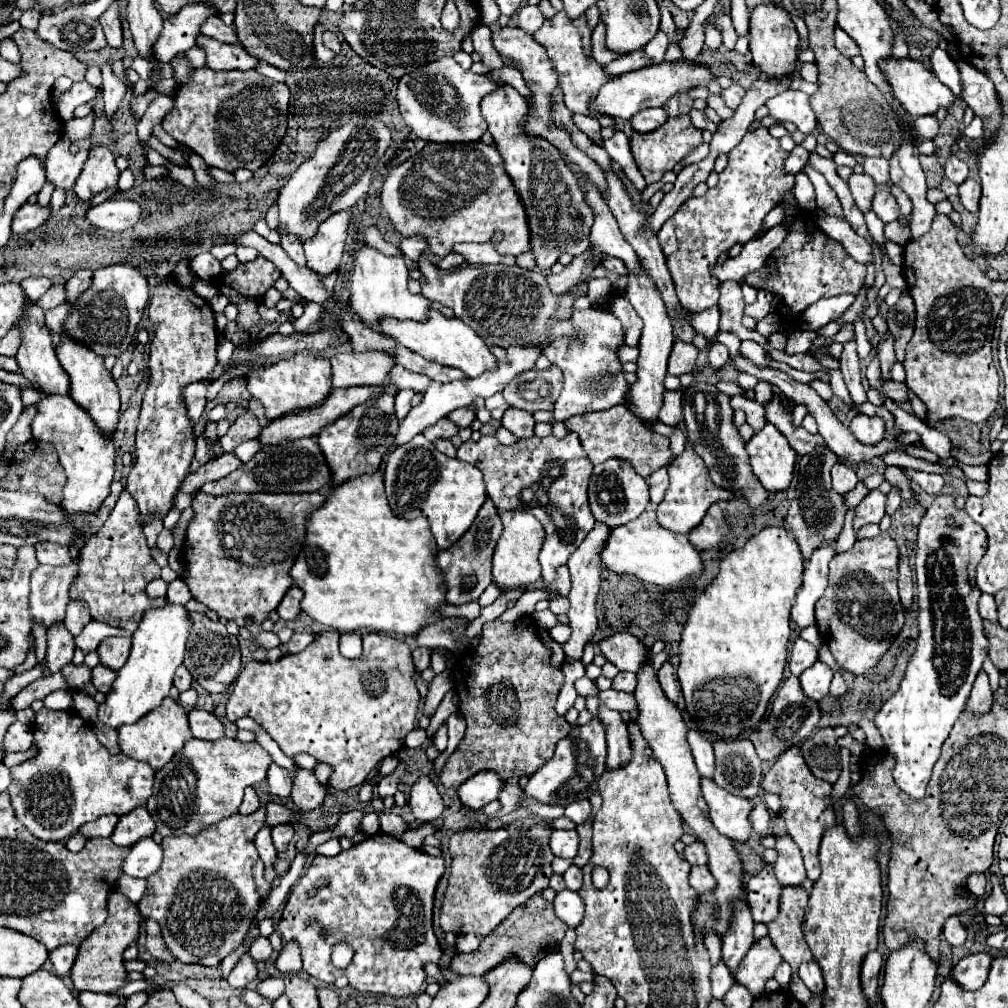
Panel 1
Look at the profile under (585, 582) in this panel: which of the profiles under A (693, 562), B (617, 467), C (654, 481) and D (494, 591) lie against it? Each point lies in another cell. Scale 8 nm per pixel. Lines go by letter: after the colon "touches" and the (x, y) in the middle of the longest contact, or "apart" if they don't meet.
A: touches (603, 547)
B: touches (604, 523)
C: apart
D: apart

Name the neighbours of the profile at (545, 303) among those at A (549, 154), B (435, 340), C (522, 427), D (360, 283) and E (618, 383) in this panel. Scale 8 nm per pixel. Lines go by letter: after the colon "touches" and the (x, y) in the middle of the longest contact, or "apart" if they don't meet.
A: touches (541, 269)
B: touches (472, 330)
C: apart
D: touches (425, 297)
E: touches (564, 337)

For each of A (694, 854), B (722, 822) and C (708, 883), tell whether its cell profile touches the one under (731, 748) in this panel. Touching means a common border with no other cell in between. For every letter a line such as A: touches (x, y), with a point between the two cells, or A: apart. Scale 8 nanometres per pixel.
A: apart
B: touches (730, 791)
C: apart

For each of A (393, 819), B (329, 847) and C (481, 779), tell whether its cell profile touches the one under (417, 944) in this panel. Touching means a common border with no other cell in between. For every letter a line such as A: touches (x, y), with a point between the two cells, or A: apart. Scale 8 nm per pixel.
A: touches (390, 835)
B: touches (328, 855)
C: apart

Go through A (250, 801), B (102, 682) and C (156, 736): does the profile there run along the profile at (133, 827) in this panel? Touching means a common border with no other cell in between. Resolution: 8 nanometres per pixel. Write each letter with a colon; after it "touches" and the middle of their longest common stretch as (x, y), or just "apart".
A: apart
B: apart
C: apart

